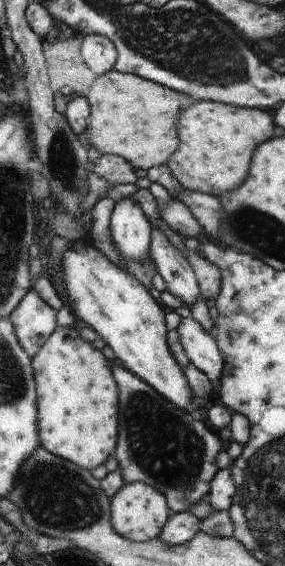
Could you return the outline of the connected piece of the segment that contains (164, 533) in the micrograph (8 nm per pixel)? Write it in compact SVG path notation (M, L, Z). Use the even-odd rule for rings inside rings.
M173 512L162 528L160 539L172 547L188 543L200 531L199 523L191 512Z

